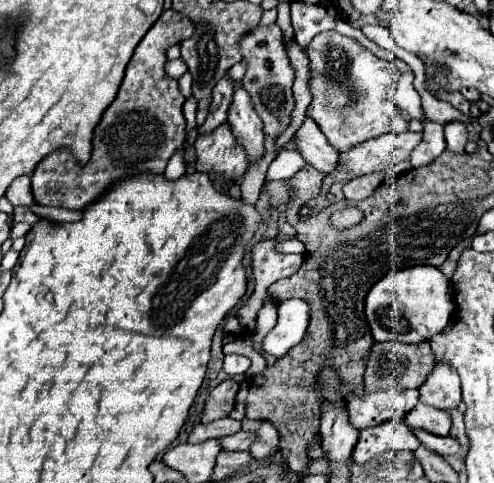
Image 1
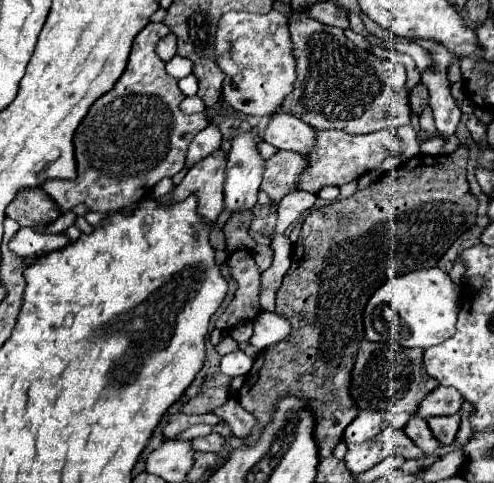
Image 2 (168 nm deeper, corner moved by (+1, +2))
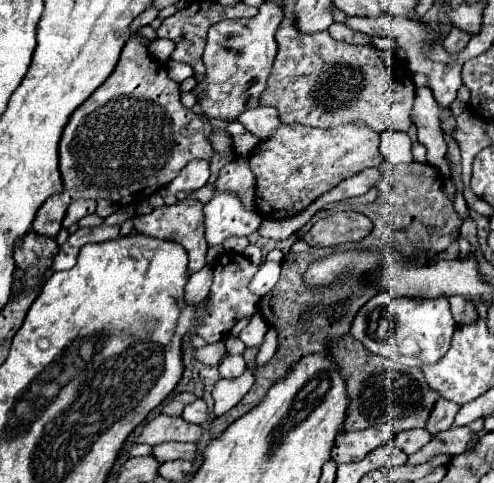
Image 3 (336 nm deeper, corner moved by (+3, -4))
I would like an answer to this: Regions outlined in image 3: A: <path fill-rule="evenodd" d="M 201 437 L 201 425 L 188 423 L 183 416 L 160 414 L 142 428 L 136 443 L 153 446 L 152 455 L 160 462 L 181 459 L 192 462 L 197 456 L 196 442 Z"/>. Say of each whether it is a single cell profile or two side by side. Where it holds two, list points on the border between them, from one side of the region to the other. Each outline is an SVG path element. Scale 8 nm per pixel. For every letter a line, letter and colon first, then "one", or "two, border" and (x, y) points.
A: two, border (195, 442), (169, 441), (153, 446)

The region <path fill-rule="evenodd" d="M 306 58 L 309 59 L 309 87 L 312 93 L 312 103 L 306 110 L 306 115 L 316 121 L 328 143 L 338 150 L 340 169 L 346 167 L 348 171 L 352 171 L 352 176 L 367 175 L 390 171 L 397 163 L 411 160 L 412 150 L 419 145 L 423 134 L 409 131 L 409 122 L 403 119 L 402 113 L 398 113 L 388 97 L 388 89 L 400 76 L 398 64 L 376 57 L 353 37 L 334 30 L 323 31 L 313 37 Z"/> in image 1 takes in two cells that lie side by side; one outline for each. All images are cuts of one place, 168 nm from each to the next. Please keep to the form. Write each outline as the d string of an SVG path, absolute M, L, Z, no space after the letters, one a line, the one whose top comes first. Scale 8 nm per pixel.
M334 30L323 31L313 37L308 45L306 58L309 59L311 75L309 87L312 93L312 103L306 110L306 115L316 121L328 143L338 152L350 151L364 141L375 139L384 133L409 130L409 122L403 119L402 113L398 113L398 109L388 97L388 89L400 76L398 64L376 57L353 37L344 36Z
M388 132L375 139L339 152L340 169L352 171L350 175L359 176L390 171L397 163L411 160L412 150L423 139L422 132Z

